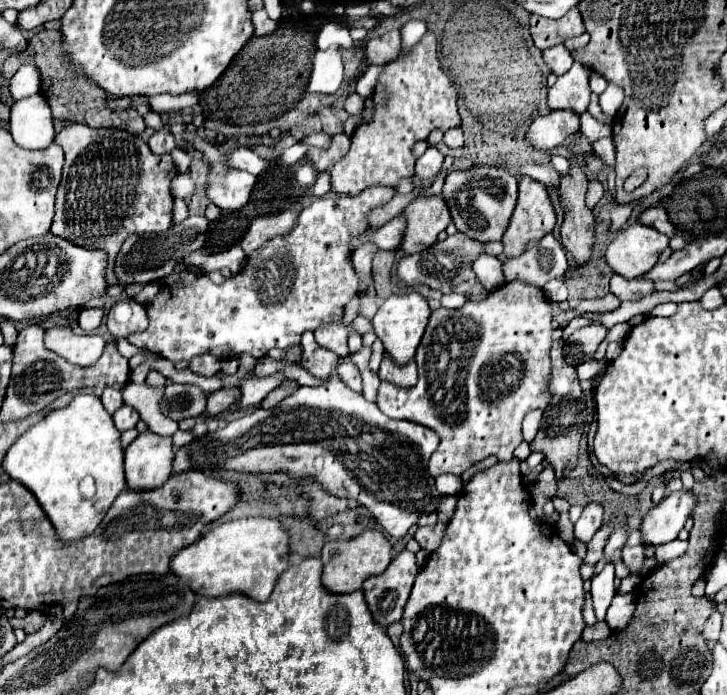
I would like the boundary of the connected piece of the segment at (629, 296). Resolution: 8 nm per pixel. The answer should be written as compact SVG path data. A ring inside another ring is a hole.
M613 275L611 293L617 295L621 301L639 301L639 299L655 293L655 283L641 281L641 279L625 279L625 277Z

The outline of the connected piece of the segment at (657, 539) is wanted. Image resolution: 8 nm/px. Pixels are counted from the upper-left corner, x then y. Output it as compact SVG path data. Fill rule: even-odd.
M675 491L661 499L661 503L653 505L641 523L643 543L645 545L661 545L677 539L679 531L685 527L685 521L691 517L697 505L697 497L693 491Z

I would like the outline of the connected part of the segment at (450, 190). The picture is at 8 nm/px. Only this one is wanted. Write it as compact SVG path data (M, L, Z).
M499 167L457 169L445 177L441 197L445 199L455 227L475 241L501 241L517 203L517 179Z

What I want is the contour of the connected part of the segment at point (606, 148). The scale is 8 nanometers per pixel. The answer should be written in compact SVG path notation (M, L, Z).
M603 137L599 141L593 143L593 151L611 167L615 167L615 147L613 147L613 141L611 137Z

